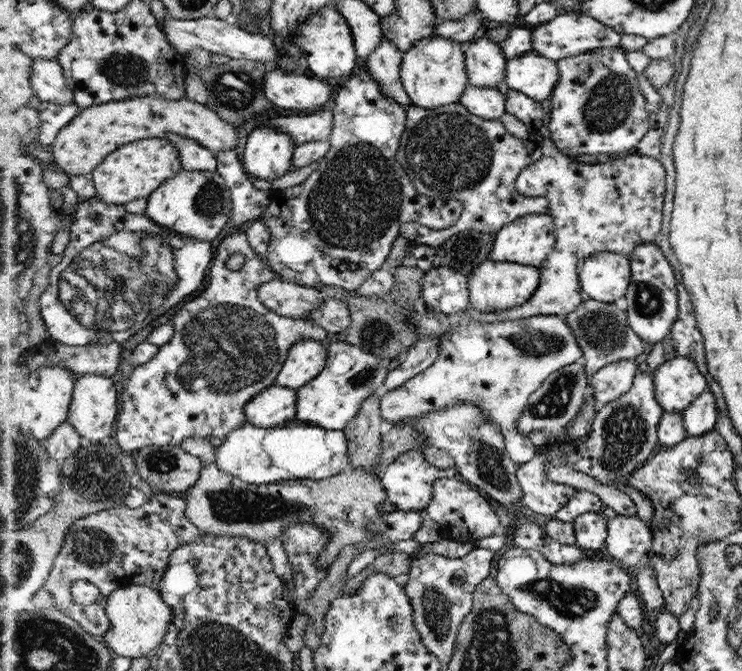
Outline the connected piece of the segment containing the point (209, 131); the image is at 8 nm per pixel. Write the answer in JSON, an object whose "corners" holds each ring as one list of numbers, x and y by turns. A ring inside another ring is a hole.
{"corners":[[144,96,127,101,112,101,84,109,68,125,56,140,53,149,54,161,69,175,89,175,121,146,144,138,160,138,168,133,180,133,196,140,217,155,236,151,240,146,240,134,227,119,210,106,190,100,168,100,164,96]]}

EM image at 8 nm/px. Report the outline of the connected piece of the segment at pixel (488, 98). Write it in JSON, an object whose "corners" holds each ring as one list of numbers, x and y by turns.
{"corners":[[467,85,467,90,459,102,472,114,488,120,501,120,502,115,507,111,506,97,497,87]]}

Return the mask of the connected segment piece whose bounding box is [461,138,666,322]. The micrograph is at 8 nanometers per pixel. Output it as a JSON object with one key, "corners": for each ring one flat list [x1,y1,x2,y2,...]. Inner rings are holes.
{"corners":[[544,138,540,146,543,146,543,157,528,165,516,180,520,194,547,198,550,202,549,213,555,218,555,248,547,260,539,266,542,275,539,288,536,289,531,300,528,300,527,304,520,305,519,308,508,309,508,312,480,314,468,308,461,312,461,317,472,318,479,322,506,322,540,315,570,314,578,309,585,299,582,280,579,278,579,266,586,258,599,252,616,252,630,256,636,246,644,242,655,242,662,228,666,170,660,158,629,153,611,158,604,163,580,163,568,155,563,155,551,139]]}

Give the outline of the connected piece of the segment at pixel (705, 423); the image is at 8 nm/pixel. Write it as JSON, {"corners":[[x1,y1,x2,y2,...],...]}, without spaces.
{"corners":[[706,389,682,412,686,434,700,436,712,431,716,424,717,413,714,393]]}

